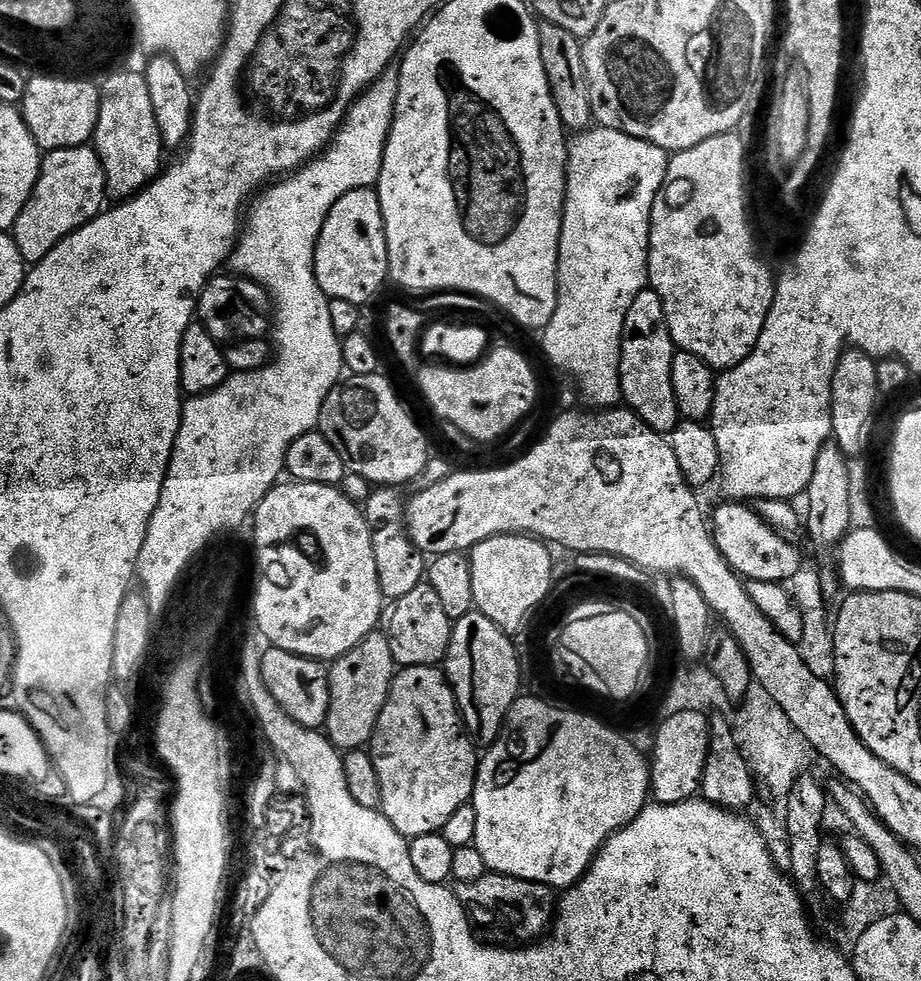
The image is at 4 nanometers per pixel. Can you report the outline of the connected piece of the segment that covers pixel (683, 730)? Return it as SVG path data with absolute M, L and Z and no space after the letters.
M700 710L679 712L664 718L661 728L655 729L655 753L650 758L650 792L655 803L680 804L693 799L700 792L710 739L710 720L704 714Z

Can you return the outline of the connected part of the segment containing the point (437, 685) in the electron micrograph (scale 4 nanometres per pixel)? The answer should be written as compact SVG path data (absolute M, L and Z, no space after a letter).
M439 667L400 668L397 671L371 743L376 744L378 753L392 754L393 760L398 764L400 774L396 778L388 776L388 759L378 756L372 759L382 786L381 811L394 826L394 830L398 830L398 834L405 838L439 833L446 826L446 822L450 822L454 810L471 801L478 775L478 752L476 756L472 749L473 741L470 736L468 741L467 734L460 732L460 728L462 729L462 713L458 707L458 697L452 691L447 675Z

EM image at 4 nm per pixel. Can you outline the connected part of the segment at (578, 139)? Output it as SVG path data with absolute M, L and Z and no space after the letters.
M593 126L586 132L575 133L568 142L568 177L566 178L566 202L564 203L564 221L562 222L562 238L560 239L560 257L558 258L558 274L556 275L556 309L554 318L542 329L544 336L544 352L564 372L569 372L578 385L581 397L589 400L596 410L615 408L621 403L620 394L620 343L622 330L626 322L626 310L630 310L630 302L638 298L642 289L649 287L648 282L648 239L652 229L652 211L656 196L662 190L666 170L668 169L669 153L662 151L645 140L634 138L630 134L622 134L618 130L610 130Z

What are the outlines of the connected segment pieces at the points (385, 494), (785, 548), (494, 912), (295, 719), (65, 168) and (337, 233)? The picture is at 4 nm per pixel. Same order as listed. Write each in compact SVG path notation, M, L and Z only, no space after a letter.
M376 486L371 489L368 501L363 501L362 511L368 519L368 527L372 529L372 545L374 546L374 566L378 566L378 586L382 590L385 601L397 600L414 586L425 583L426 557L414 546L404 527L404 510L406 496L396 486Z
M739 501L723 503L714 514L711 513L710 527L719 552L738 576L751 583L786 584L804 569L801 552L787 537L767 524L753 507Z
M488 872L478 882L466 882L465 884L456 884L454 888L458 902L463 904L464 911L469 917L472 916L496 916L496 920L512 936L517 936L520 942L535 942L549 931L550 925L554 919L554 913L558 907L557 897L553 889L538 882L530 882L522 878L513 876L503 876L497 872Z
M265 647L260 656L260 677L278 706L286 713L293 725L320 730L327 725L330 710L329 669L319 660L311 660L286 650Z
M83 144L44 152L38 182L10 230L25 265L35 266L54 250L54 246L58 246L58 242L62 242L62 238L74 234L74 230L86 226L105 211L107 196L106 174L95 147Z
M359 188L342 194L322 226L316 247L316 281L333 300L345 300L361 306L383 286L388 275L388 247L382 218L380 194L376 188Z

